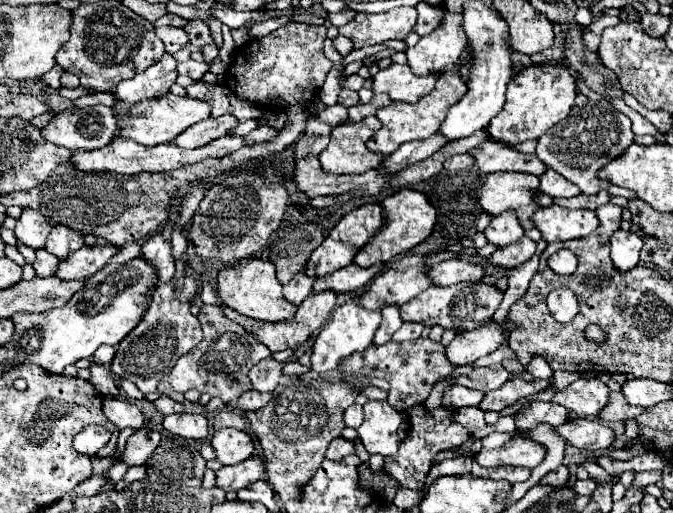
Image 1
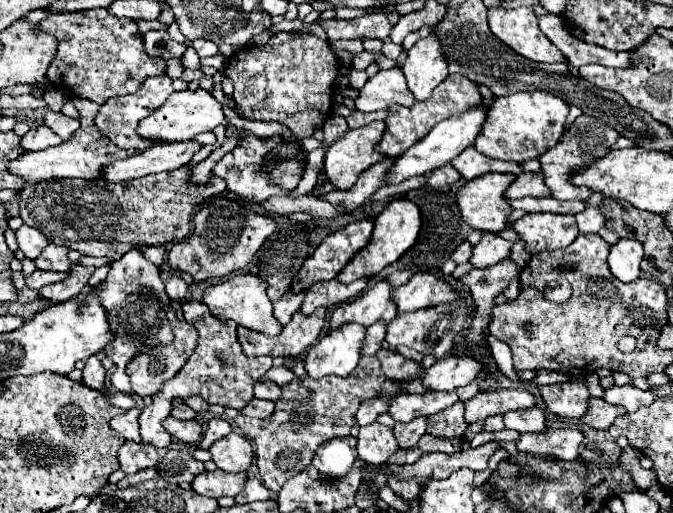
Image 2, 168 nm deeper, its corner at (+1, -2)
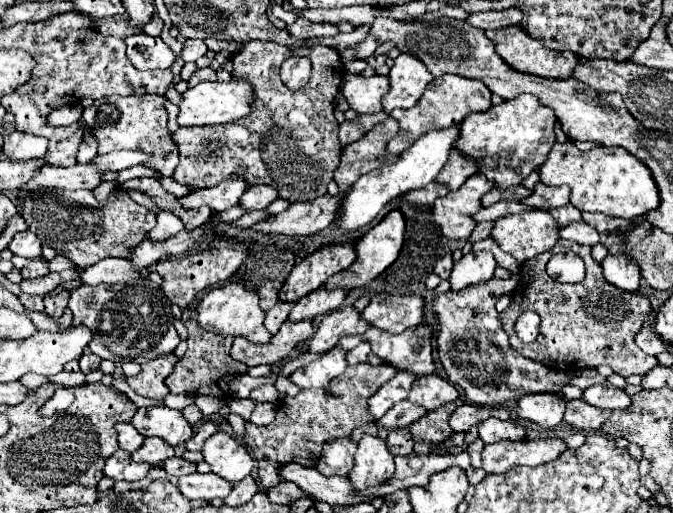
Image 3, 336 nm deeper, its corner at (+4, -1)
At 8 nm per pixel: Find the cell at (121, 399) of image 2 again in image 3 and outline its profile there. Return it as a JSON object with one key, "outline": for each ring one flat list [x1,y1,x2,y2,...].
{"outline":[[163,405,139,407,131,423,143,437,161,437,171,447,185,443,193,435,191,425,185,421,181,411,173,411]]}

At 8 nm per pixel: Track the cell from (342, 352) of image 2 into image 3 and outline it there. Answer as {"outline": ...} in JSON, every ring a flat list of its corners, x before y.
{"outline":[[335,347,327,353,323,353,317,361,297,369,289,379,299,387,299,389,317,389,317,387,327,387,331,379,339,377,347,367,345,361,345,351]]}

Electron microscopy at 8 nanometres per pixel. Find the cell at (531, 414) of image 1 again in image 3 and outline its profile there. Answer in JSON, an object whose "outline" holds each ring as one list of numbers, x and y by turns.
{"outline":[[487,419,477,425,479,439,483,443,497,443,497,441,521,441,525,439,525,429,515,425,513,421,501,421,501,419]]}

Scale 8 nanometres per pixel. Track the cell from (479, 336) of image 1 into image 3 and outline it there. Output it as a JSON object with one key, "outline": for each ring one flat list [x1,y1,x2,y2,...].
{"outline":[[427,375,413,381,413,389,407,399,415,405,421,405,425,411,433,411,449,401,457,401,457,397,457,389,453,385,447,385,447,379,439,375]]}

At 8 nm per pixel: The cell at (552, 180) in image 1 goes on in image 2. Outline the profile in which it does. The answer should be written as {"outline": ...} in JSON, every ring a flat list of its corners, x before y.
{"outline":[[522,172,506,190,506,198,524,198,524,196,550,196,548,186,544,186,542,172]]}

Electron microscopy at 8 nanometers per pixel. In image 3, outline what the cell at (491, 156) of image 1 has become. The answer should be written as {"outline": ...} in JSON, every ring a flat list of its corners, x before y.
{"outline":[[453,149,449,153,449,161,441,169,441,173,435,177,435,183,441,183,453,191,459,185,463,185,463,181,467,177,471,177,475,173,477,173,477,163,473,163,471,157,463,157,461,151]]}

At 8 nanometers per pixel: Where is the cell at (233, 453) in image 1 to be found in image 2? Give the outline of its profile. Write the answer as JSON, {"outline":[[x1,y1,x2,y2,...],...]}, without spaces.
{"outline":[[230,432,228,436,216,440,210,452,216,466,224,472,248,472,254,458,250,440,238,432]]}

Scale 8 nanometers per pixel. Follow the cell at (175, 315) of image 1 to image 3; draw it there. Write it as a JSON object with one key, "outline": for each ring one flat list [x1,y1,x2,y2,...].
{"outline":[[171,353,167,357,157,357,155,361,149,361,141,367,141,373,135,377,127,377,127,383,143,397,149,399,163,399,169,389,163,383,165,377,169,375,169,371,175,367,177,357]]}

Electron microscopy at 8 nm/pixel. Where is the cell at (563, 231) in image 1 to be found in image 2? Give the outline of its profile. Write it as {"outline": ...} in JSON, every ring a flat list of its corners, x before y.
{"outline":[[526,214,524,218,516,220,512,228,520,234,520,238,526,242,528,252,532,254,566,248,580,234,574,216,562,214]]}

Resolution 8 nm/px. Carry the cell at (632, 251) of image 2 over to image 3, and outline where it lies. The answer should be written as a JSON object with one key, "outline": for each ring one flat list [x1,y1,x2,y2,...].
{"outline":[[607,255,605,261,601,263,603,267,603,277,605,281,609,281,611,285,625,289,629,293,637,293,639,291,639,269,637,265,621,255]]}

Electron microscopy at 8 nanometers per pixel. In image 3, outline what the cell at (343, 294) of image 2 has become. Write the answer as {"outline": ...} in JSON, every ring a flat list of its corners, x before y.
{"outline":[[323,287,309,293,309,297,301,299,295,303,295,307,289,313,289,321,297,323,303,319,313,319,317,315,335,311,343,305,345,301,345,291,343,289,333,289,333,291,325,291]]}

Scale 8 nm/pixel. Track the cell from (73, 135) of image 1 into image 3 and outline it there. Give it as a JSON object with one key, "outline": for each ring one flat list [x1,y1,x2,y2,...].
{"outline":[[13,131,5,139,1,151,9,161,41,159,41,157,45,157,45,151,47,151,47,139,29,135,29,133,21,133,21,131]]}

